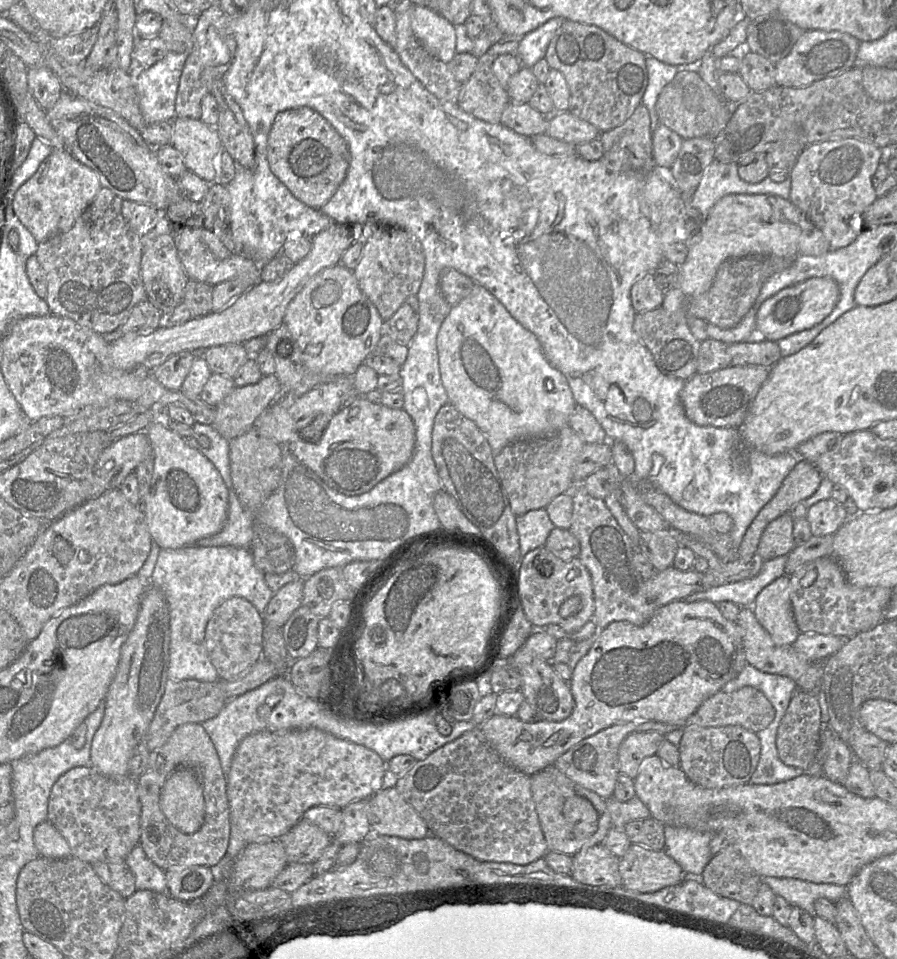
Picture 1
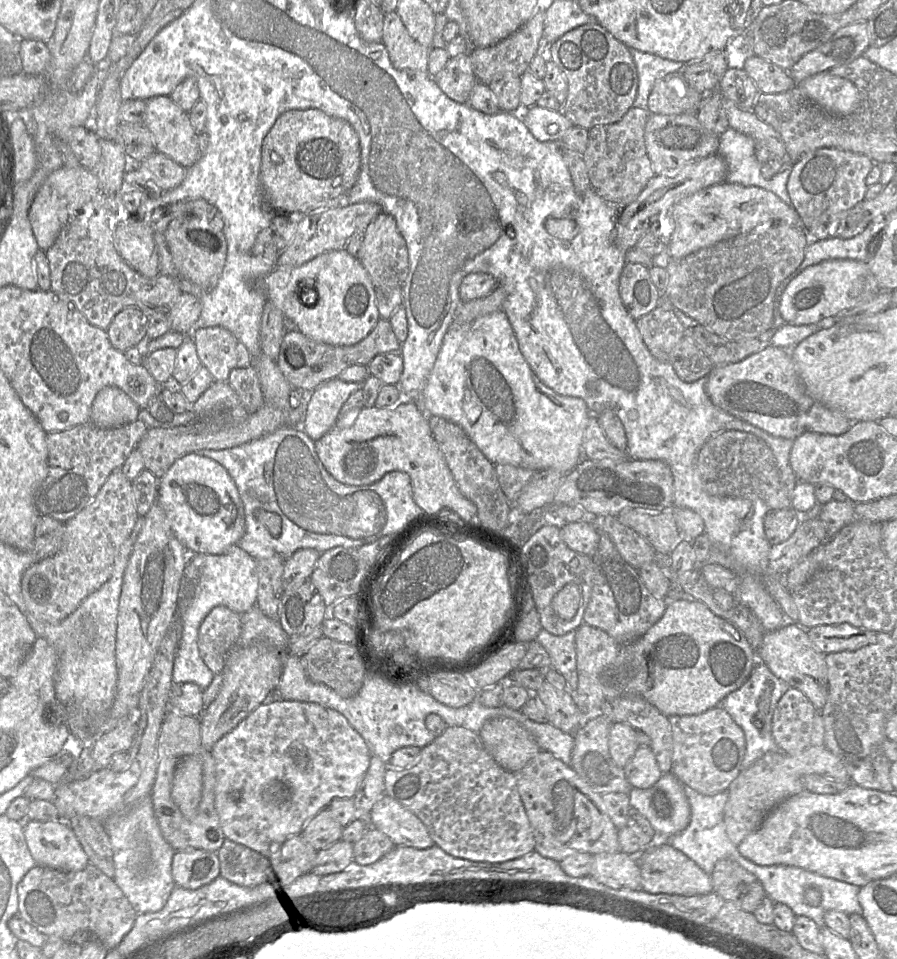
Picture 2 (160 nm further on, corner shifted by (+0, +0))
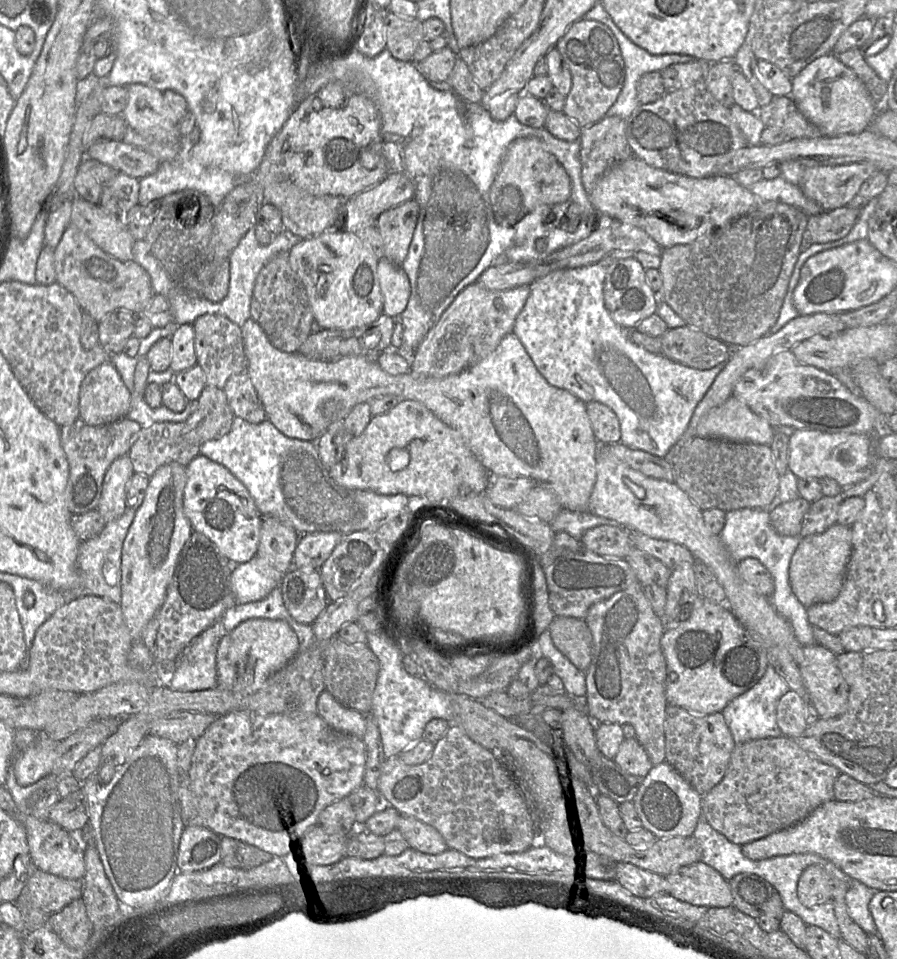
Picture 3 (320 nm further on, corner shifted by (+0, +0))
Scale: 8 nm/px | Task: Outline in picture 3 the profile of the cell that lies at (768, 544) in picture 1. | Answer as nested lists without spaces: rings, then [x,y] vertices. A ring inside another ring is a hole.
[[[802,497],[778,505],[769,512],[771,526],[782,536],[799,535],[810,506],[811,503]]]

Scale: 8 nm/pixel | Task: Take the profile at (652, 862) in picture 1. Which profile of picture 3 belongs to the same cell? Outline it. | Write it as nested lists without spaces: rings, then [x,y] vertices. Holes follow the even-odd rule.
[[[702,861],[680,867],[666,876],[665,882],[665,892],[693,905],[729,907],[733,904],[729,881]]]

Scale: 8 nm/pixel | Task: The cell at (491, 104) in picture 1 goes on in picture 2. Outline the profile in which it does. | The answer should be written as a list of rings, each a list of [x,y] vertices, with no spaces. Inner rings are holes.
[[[468,53],[451,57],[433,78],[450,99],[460,104],[468,104],[470,92],[478,81]]]

